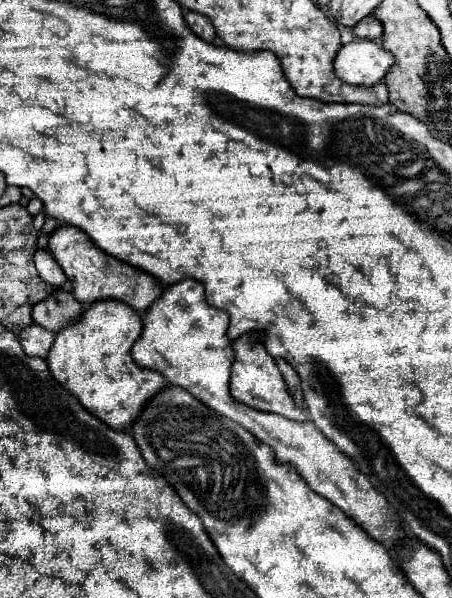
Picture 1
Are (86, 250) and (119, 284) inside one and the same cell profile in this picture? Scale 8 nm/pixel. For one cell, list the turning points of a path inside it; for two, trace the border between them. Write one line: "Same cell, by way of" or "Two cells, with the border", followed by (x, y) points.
Same cell, by way of (96, 257)

